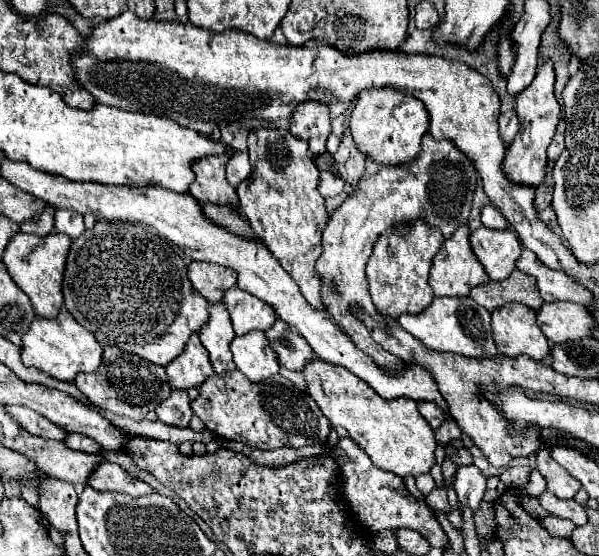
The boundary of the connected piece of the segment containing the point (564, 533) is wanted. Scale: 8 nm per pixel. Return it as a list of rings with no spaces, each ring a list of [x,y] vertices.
[[[547,516],[541,520],[541,524],[543,528],[547,528],[549,534],[560,538],[570,538],[576,527],[570,520],[561,520],[557,516]]]

